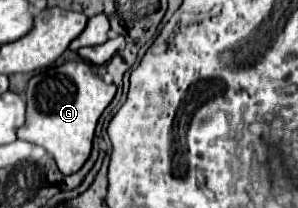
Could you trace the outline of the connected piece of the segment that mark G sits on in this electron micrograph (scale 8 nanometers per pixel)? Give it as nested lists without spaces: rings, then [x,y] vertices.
[[[66,62],[34,74],[26,88],[26,122],[18,128],[18,138],[46,148],[62,174],[74,174],[88,160],[92,138],[100,114],[116,94],[114,84],[106,84],[92,74],[86,62]]]

